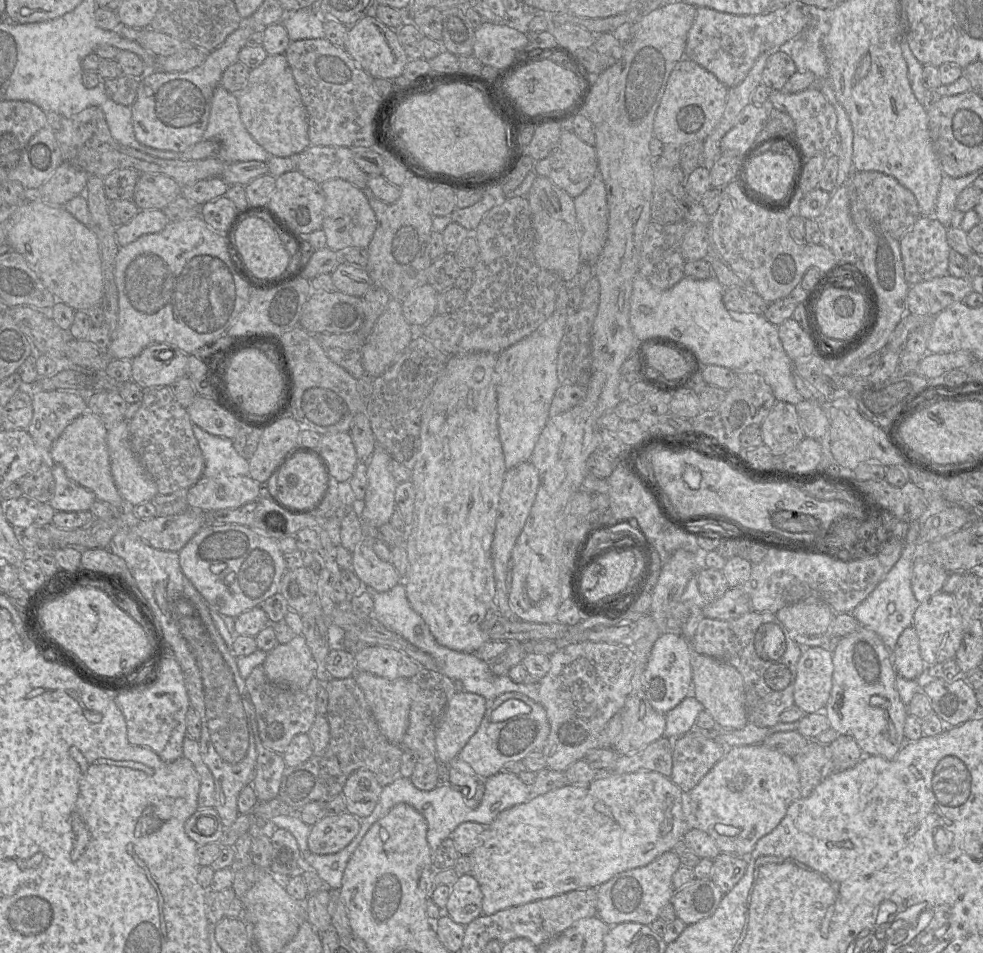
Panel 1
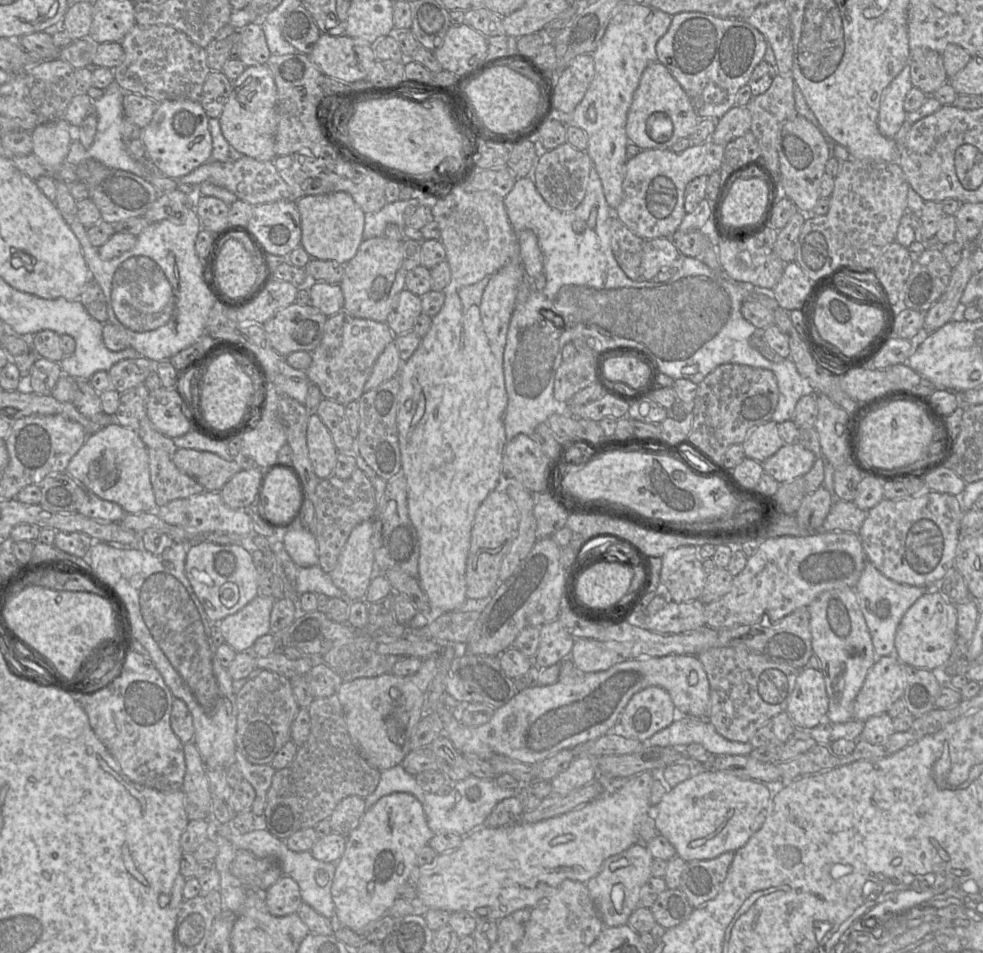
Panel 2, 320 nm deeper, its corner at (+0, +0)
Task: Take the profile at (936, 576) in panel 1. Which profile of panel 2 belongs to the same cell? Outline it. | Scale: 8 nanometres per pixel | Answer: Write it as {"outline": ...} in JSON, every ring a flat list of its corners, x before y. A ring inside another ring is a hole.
{"outline":[[930,491,920,497,884,498,868,511,858,535,867,562,872,563,885,577,901,584,934,589,949,571,956,570,955,557,963,515,958,498,946,493]]}

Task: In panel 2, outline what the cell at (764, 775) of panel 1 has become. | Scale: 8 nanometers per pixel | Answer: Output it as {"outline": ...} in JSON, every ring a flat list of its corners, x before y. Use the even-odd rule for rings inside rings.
{"outline":[[697,770,688,779,668,788,654,807,655,825,684,861,713,859,725,852,736,852,762,827,772,810,773,794,770,786,759,781,742,779,723,771]]}

